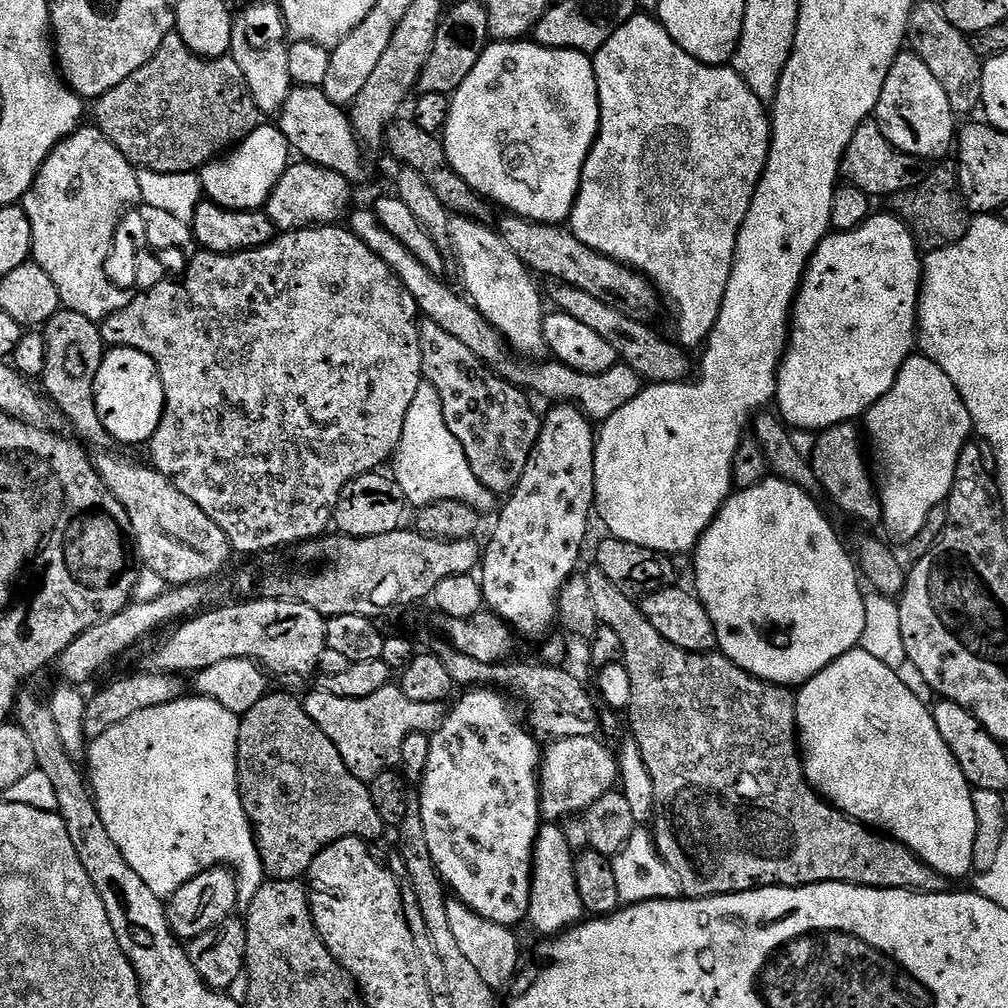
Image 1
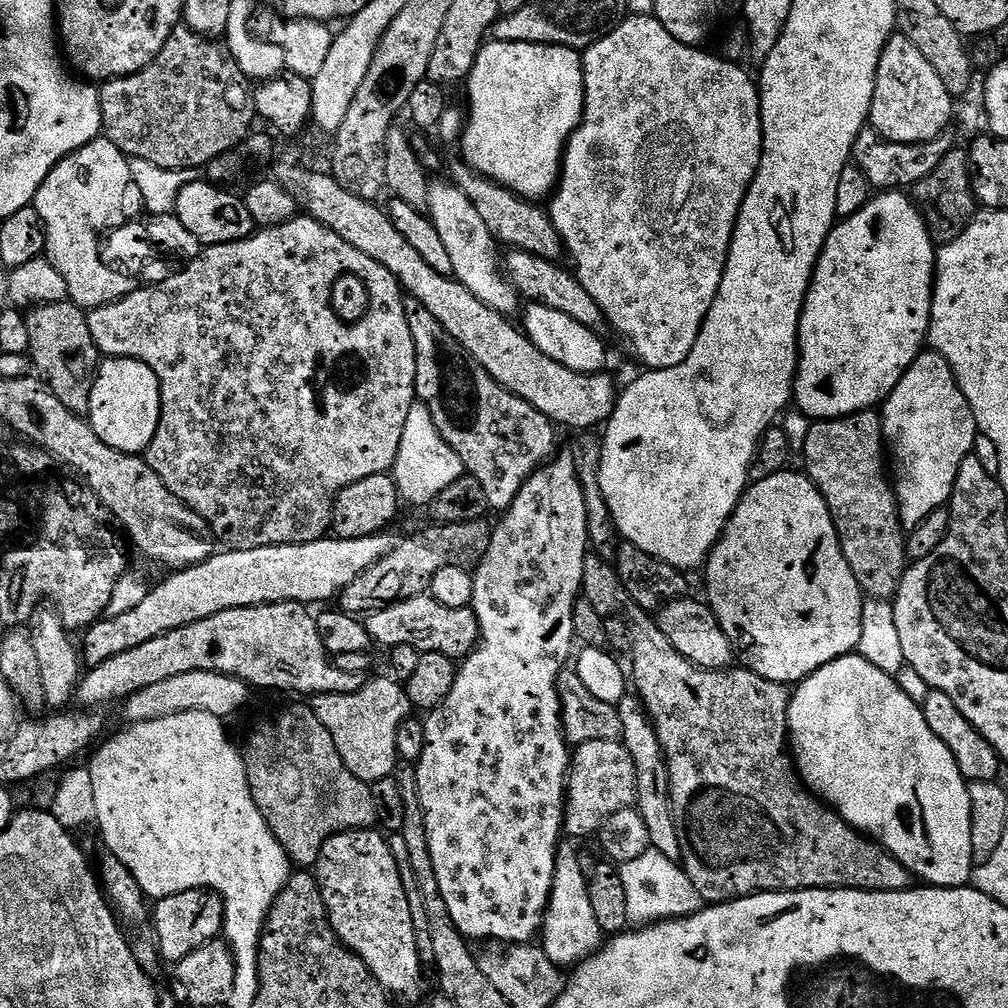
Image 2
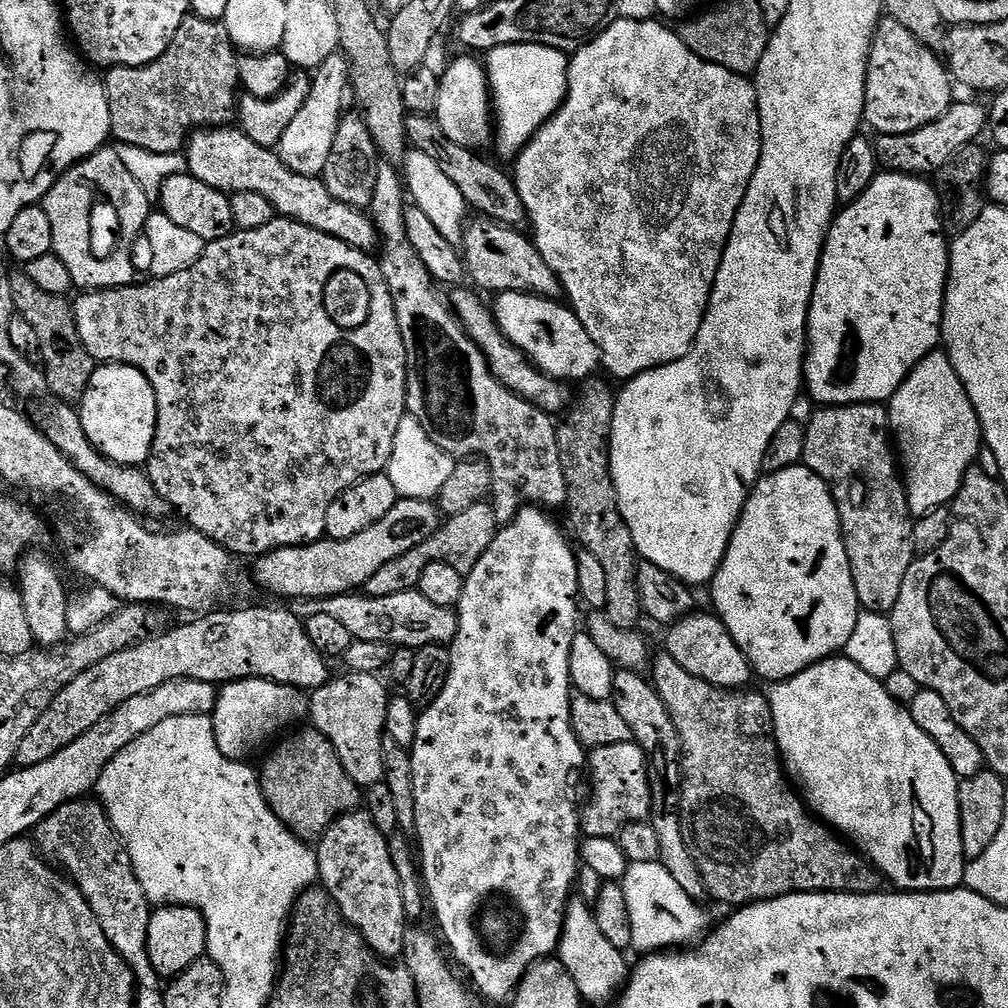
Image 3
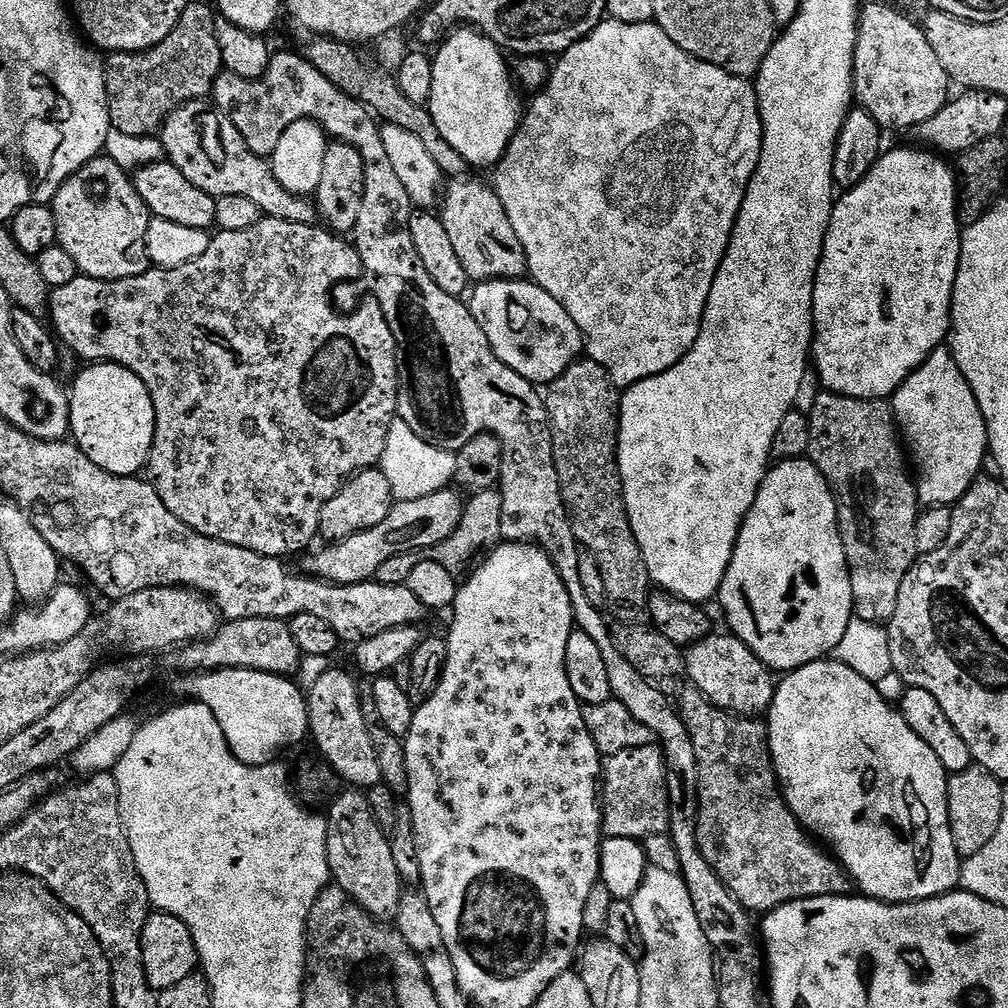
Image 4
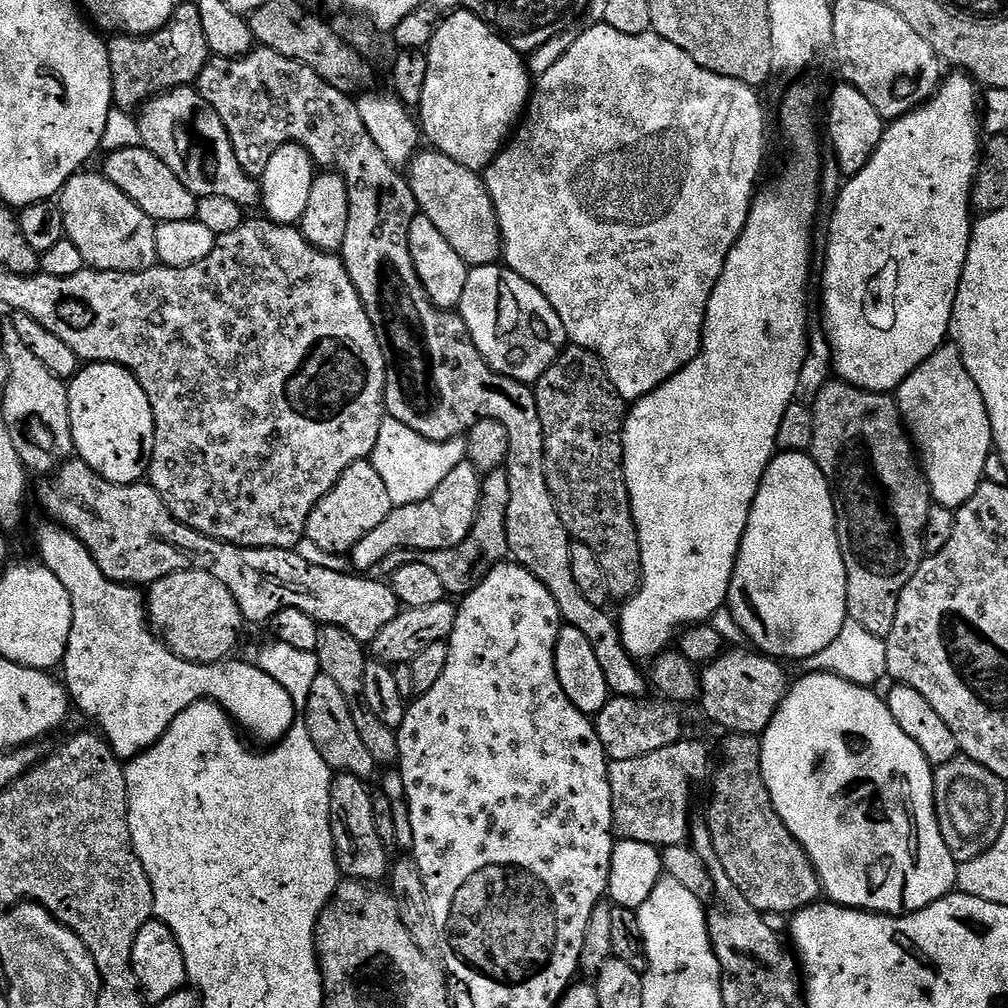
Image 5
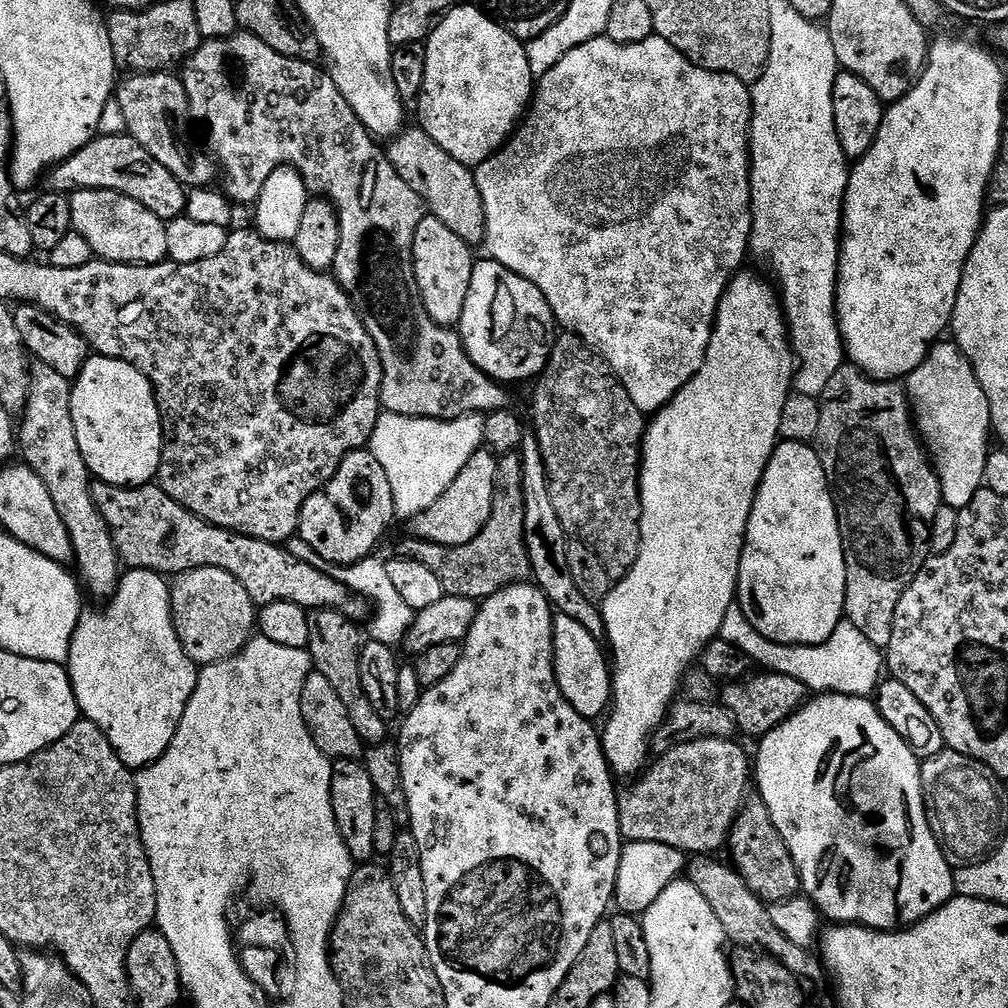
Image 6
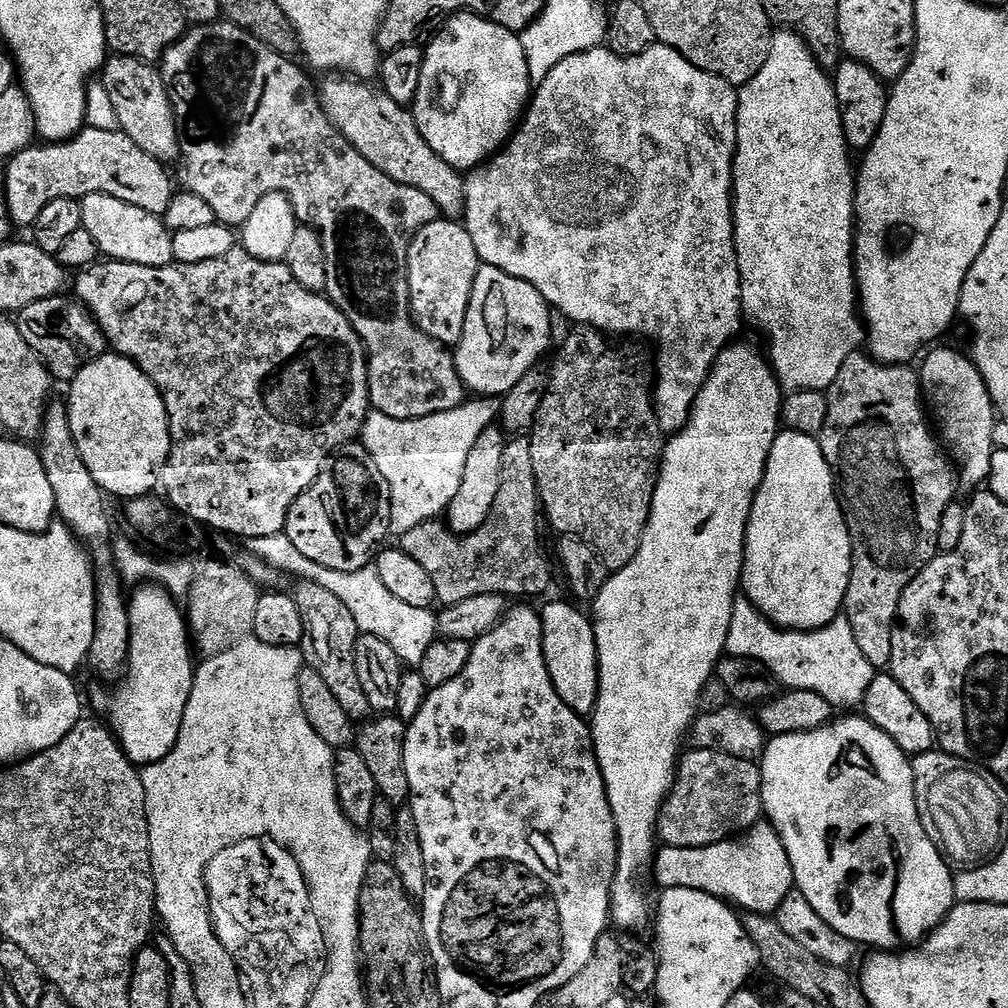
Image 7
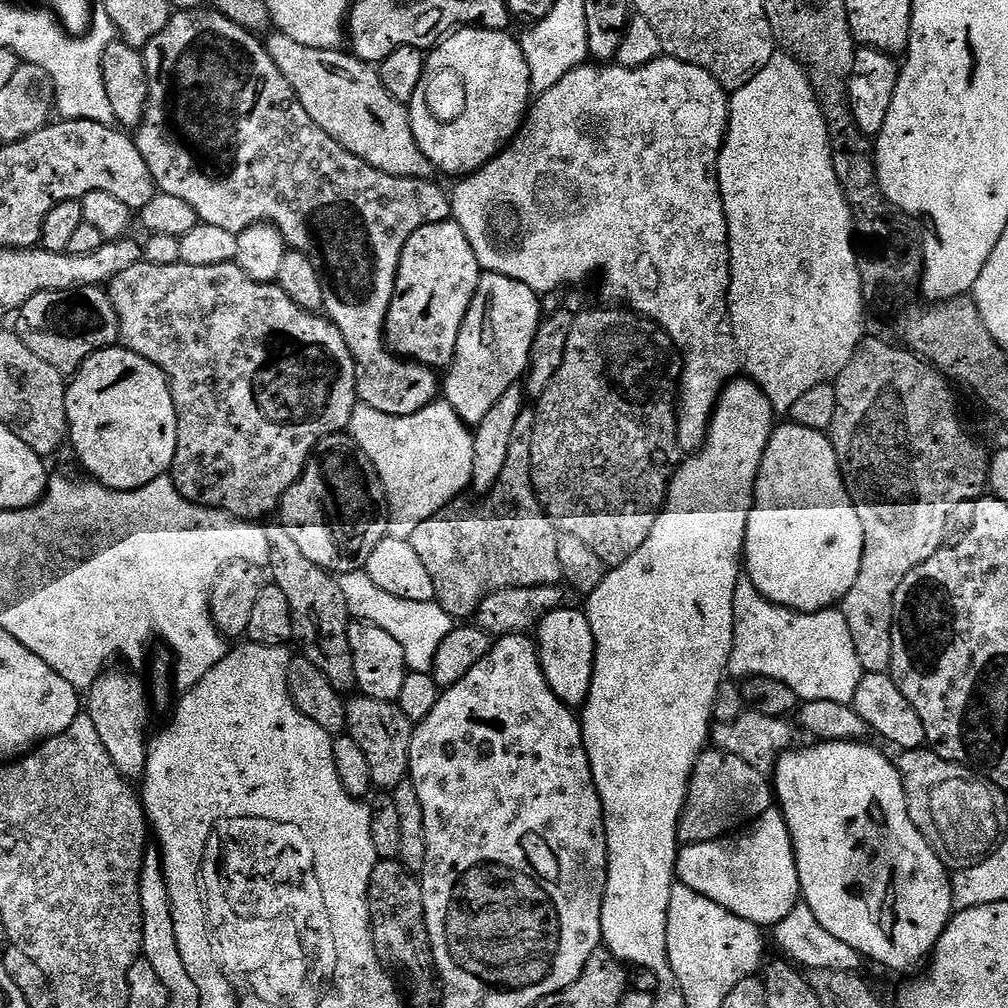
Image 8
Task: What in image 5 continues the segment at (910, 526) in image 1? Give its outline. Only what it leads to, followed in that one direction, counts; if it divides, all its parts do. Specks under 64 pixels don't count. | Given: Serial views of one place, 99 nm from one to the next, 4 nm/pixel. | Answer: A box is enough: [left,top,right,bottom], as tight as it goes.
[894,342,994,510]

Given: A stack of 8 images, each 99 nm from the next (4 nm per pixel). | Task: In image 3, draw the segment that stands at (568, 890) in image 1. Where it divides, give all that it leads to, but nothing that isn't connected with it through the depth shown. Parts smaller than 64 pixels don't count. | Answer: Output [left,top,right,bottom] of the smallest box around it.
[558,898,630,1005]

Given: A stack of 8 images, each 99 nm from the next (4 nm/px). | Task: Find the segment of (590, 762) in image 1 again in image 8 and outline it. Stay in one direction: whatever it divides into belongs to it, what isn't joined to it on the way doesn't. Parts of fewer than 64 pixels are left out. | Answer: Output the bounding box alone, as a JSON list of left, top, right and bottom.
[680,750,774,843]

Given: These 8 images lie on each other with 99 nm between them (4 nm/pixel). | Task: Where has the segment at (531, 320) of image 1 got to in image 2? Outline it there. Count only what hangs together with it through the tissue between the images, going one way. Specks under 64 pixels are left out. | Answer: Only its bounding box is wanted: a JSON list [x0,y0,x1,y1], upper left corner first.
[427,182,522,318]

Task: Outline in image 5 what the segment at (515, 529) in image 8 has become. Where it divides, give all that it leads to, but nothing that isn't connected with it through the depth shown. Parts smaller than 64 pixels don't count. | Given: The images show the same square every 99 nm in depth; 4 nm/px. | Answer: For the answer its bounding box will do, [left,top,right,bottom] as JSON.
[374,468,510,598]

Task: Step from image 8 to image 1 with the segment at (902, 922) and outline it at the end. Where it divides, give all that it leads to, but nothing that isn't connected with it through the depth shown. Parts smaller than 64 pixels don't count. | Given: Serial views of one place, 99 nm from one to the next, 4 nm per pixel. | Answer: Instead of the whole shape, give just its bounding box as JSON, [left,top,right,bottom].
[795,650,976,882]

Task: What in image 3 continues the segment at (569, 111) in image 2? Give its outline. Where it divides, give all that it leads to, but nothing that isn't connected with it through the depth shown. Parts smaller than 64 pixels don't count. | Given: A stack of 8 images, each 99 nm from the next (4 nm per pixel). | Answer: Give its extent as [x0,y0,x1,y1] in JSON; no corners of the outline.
[486,44,569,158]

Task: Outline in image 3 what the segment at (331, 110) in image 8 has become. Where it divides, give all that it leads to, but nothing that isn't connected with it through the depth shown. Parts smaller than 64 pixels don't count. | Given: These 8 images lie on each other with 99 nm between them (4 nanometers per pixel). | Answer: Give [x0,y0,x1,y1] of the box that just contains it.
[462,220,561,300]

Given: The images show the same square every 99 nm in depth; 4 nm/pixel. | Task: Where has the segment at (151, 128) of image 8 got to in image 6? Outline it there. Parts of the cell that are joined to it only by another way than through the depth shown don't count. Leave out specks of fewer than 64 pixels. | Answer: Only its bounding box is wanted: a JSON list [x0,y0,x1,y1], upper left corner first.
[182,30,509,420]

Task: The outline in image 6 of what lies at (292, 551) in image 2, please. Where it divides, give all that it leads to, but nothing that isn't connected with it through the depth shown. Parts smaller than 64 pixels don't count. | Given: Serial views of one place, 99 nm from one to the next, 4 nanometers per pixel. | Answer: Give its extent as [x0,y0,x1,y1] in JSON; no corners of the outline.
[411,446,499,546]

